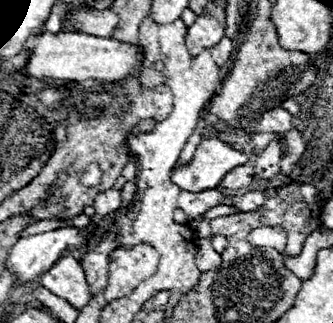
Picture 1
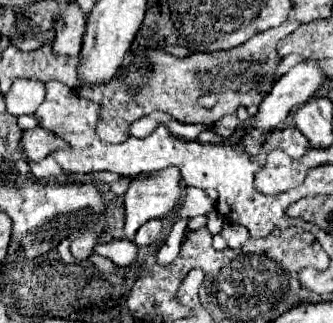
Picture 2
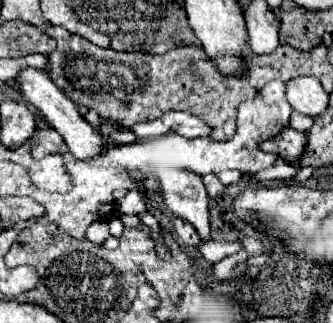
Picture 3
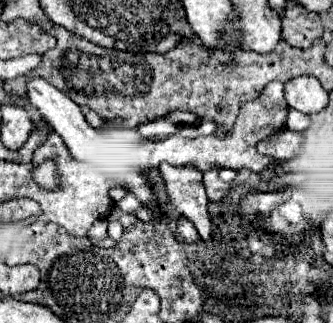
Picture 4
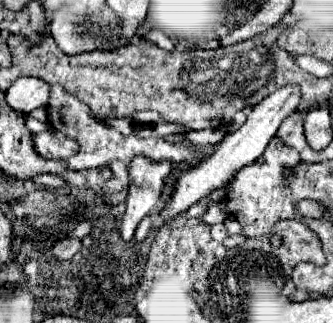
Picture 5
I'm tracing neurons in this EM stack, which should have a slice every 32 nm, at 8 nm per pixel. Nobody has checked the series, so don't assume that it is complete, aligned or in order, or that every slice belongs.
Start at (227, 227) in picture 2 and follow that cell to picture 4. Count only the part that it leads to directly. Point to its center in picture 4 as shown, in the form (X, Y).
(99, 231)

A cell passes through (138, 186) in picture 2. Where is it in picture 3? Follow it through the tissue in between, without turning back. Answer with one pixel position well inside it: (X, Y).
(182, 192)

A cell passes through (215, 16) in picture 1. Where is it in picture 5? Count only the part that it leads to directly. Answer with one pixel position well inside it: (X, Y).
(53, 146)

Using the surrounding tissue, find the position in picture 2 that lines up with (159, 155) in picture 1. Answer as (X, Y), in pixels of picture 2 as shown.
(163, 152)

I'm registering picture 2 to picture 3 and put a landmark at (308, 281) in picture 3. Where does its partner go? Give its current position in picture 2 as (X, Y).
(24, 281)

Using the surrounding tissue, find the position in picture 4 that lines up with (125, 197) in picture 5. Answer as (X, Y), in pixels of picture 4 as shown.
(207, 197)

